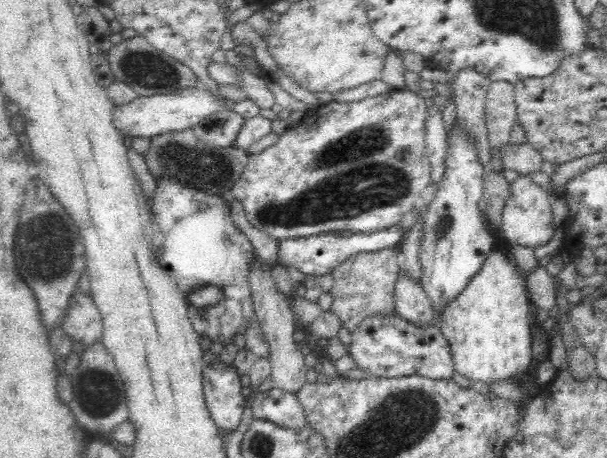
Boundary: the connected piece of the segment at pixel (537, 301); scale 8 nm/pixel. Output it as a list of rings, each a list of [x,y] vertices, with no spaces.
[[[538,268],[525,275],[526,289],[530,301],[539,310],[550,310],[558,305],[557,287],[554,277],[549,274],[546,268]]]

